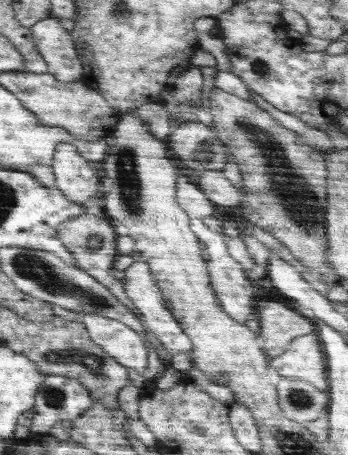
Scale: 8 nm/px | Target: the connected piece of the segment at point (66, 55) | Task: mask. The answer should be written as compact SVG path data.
M48 17L30 27L35 45L49 66L48 72L54 74L60 82L73 83L81 79L81 65L78 53L73 49L72 35L69 35L59 18Z

